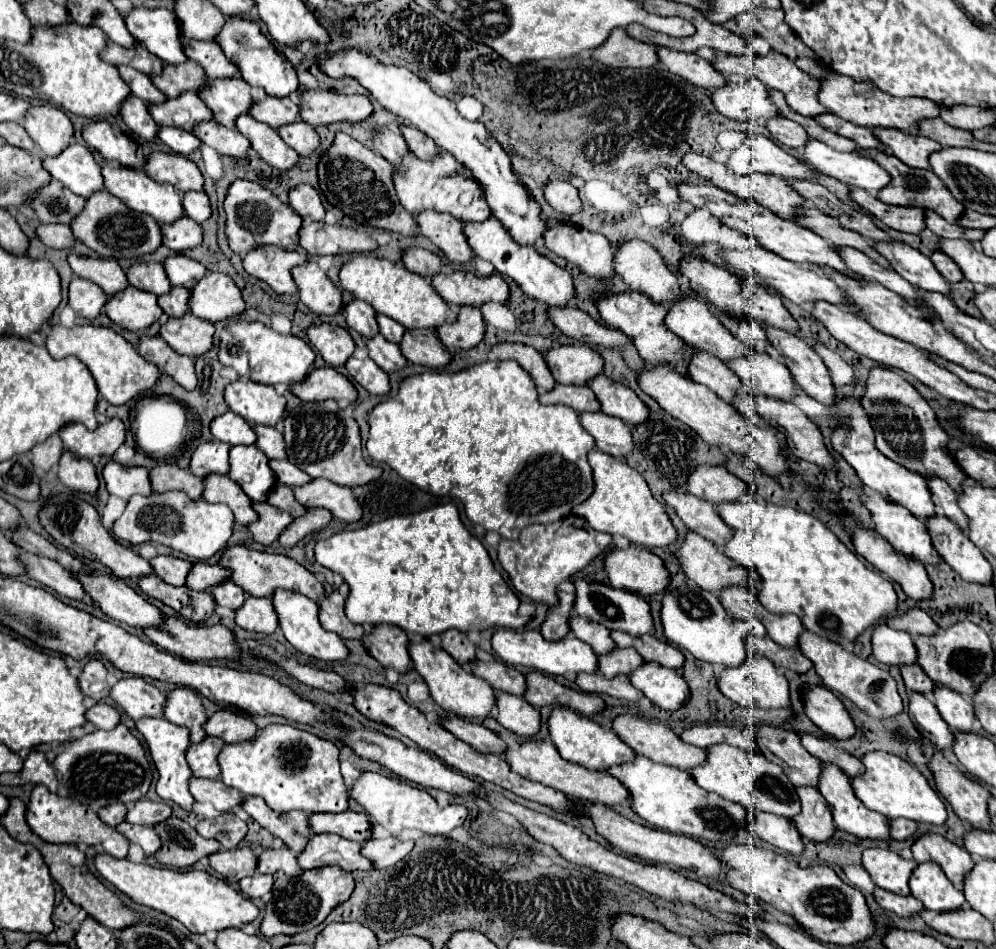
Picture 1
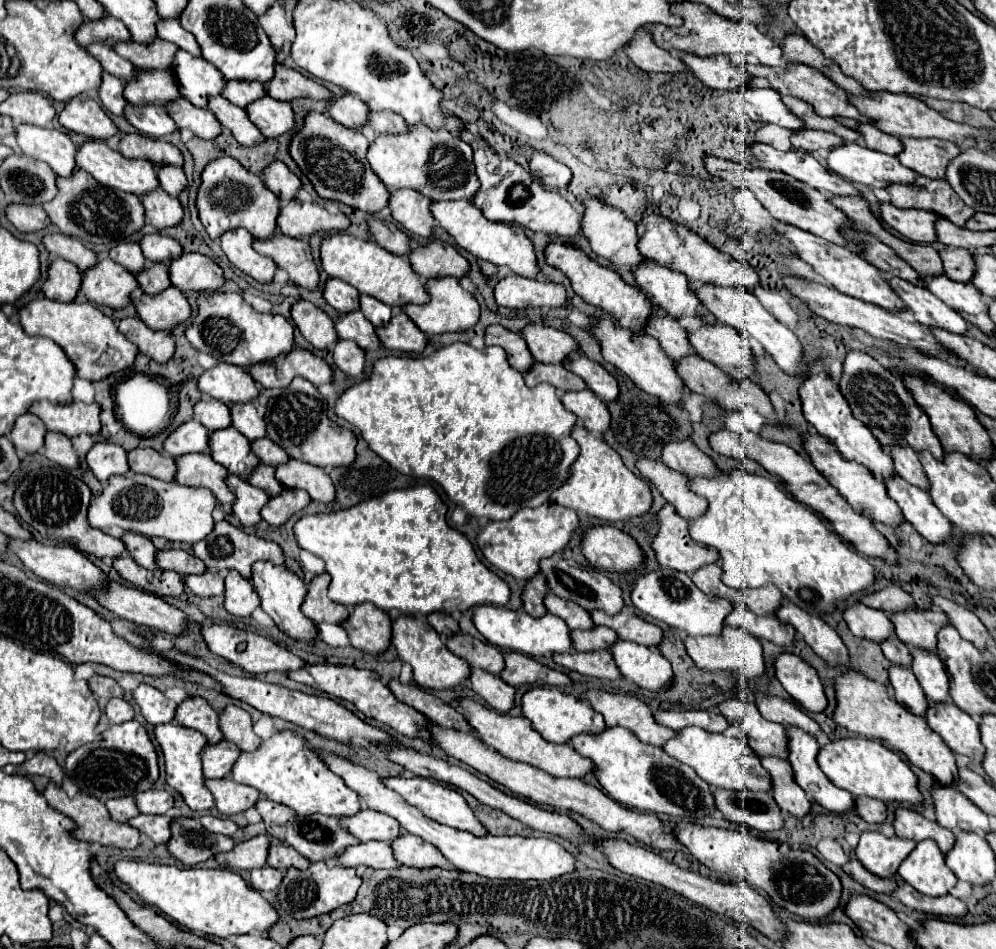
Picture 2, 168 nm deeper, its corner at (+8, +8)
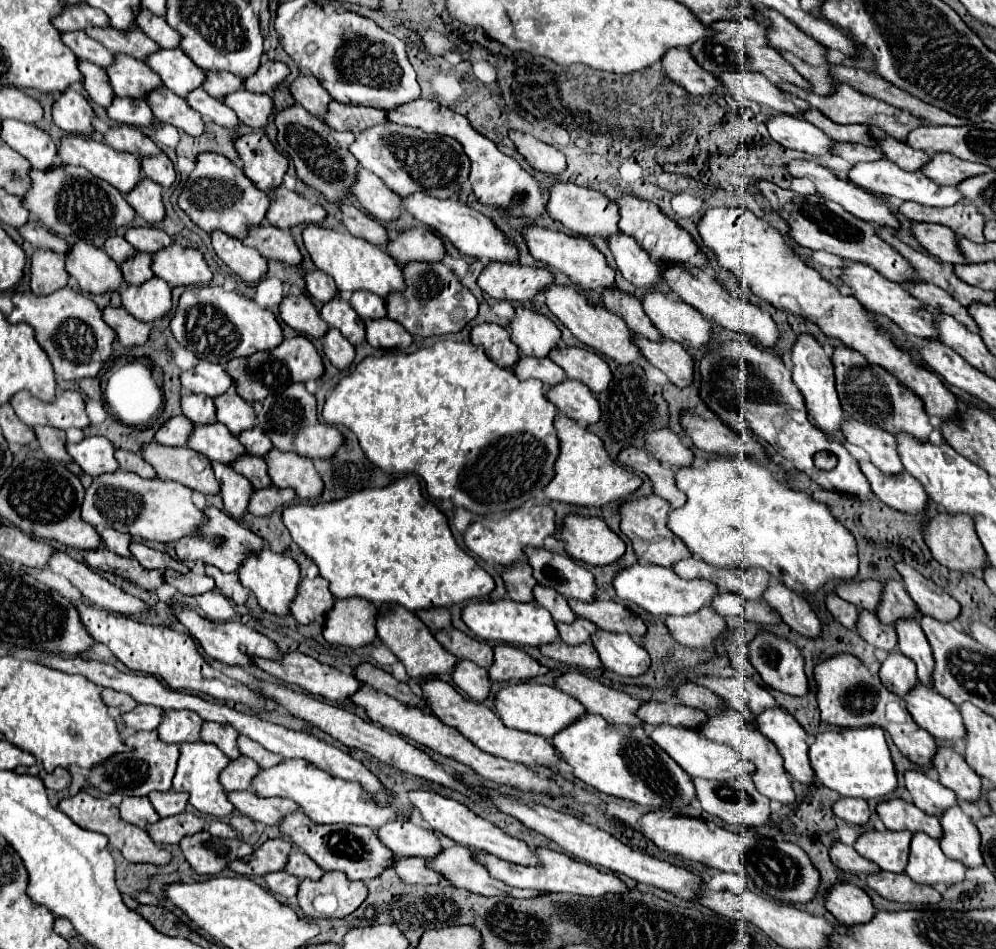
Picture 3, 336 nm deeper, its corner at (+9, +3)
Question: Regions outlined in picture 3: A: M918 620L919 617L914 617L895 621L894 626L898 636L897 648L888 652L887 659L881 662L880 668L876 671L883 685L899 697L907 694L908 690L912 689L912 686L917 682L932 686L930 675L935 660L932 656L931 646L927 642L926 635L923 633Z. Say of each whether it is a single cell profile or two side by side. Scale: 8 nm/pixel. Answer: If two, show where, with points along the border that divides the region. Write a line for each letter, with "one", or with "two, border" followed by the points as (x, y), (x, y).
A: two, border (896, 649), (898, 648), (914, 663), (918, 681)

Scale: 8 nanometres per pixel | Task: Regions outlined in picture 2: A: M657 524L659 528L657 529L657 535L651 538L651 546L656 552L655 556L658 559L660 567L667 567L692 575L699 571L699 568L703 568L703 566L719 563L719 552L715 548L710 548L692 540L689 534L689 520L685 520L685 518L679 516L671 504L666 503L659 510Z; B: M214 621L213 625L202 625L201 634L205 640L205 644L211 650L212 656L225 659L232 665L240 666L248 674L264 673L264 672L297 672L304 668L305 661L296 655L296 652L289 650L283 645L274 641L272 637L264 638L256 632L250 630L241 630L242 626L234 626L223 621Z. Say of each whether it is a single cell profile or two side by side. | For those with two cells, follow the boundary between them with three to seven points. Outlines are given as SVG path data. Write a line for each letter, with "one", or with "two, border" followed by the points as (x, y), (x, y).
A: one
B: one

